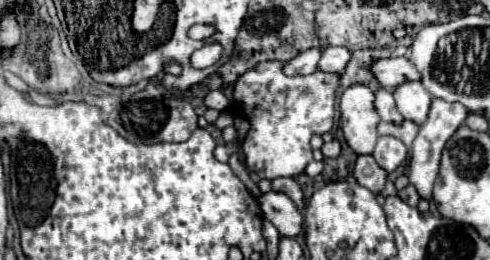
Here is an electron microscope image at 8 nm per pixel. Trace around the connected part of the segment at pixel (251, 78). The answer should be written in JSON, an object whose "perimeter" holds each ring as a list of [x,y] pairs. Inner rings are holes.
{"perimeter":[[[279,61],[257,63],[253,69],[239,75],[233,87],[233,105],[251,123],[251,129],[241,147],[245,153],[245,167],[269,181],[277,177],[295,177],[305,171],[307,163],[313,159],[311,137],[323,135],[333,127],[335,95],[341,79],[339,73],[323,73],[323,71],[315,71],[311,75],[287,75],[283,71],[283,65],[285,63]]]}

